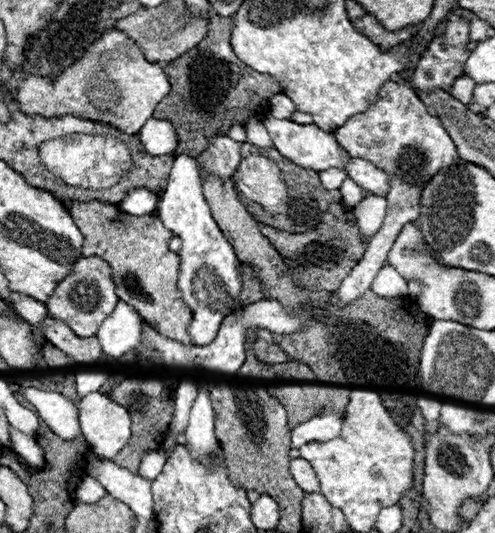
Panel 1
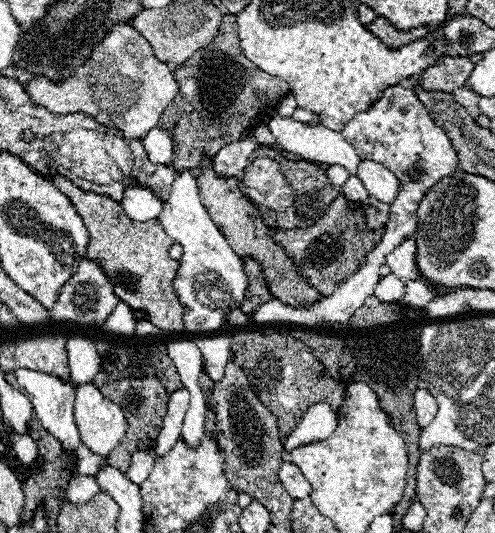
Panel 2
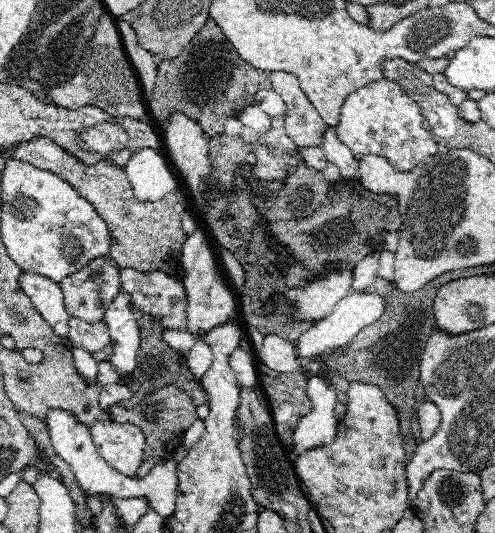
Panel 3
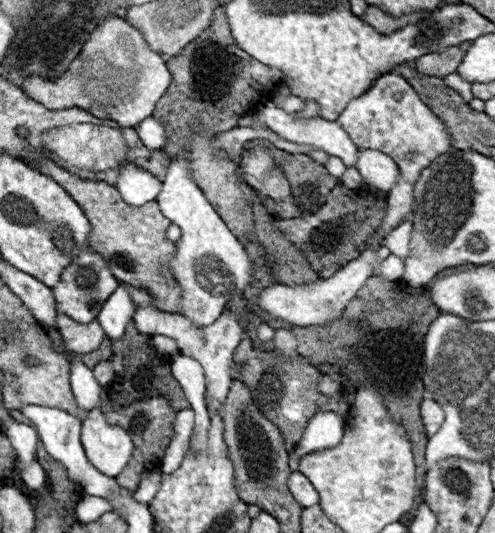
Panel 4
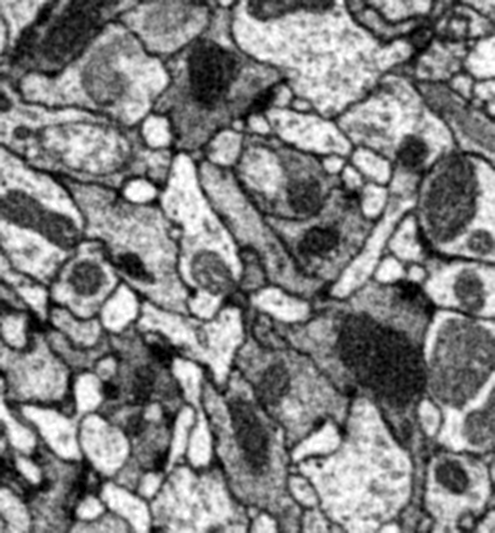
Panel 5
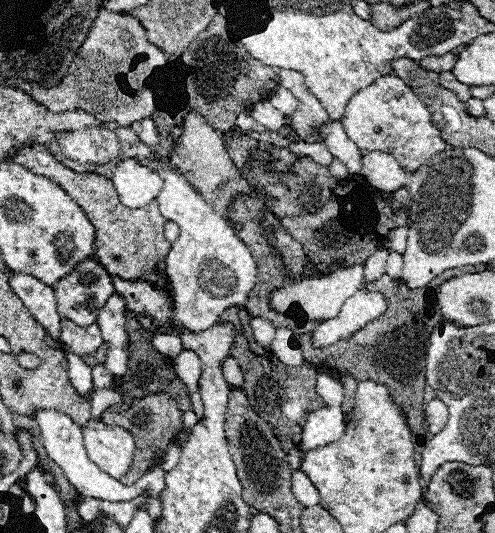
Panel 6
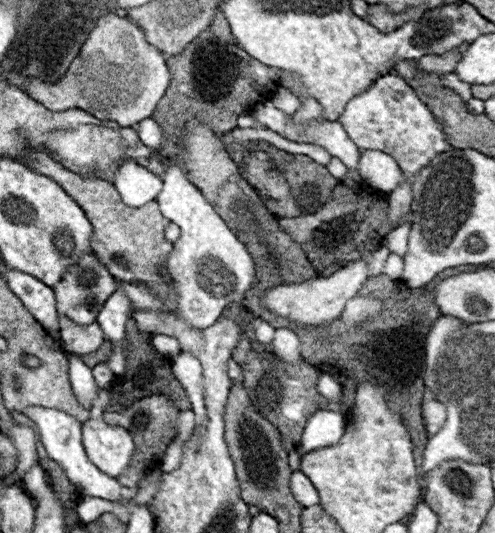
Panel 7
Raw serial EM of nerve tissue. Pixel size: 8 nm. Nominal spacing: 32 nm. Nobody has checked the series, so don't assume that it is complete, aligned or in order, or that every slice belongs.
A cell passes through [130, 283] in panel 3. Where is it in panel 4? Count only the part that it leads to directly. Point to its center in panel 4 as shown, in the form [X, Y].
[142, 298]

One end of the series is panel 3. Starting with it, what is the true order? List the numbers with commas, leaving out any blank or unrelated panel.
3, 6, 7, 4, 2, 5, 1

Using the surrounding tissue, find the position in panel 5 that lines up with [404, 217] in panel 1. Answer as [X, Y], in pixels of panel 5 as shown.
[405, 205]

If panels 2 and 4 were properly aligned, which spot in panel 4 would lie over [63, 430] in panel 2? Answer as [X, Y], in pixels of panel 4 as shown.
[70, 455]

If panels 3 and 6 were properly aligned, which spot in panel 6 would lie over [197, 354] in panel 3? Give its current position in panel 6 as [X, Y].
[186, 360]

